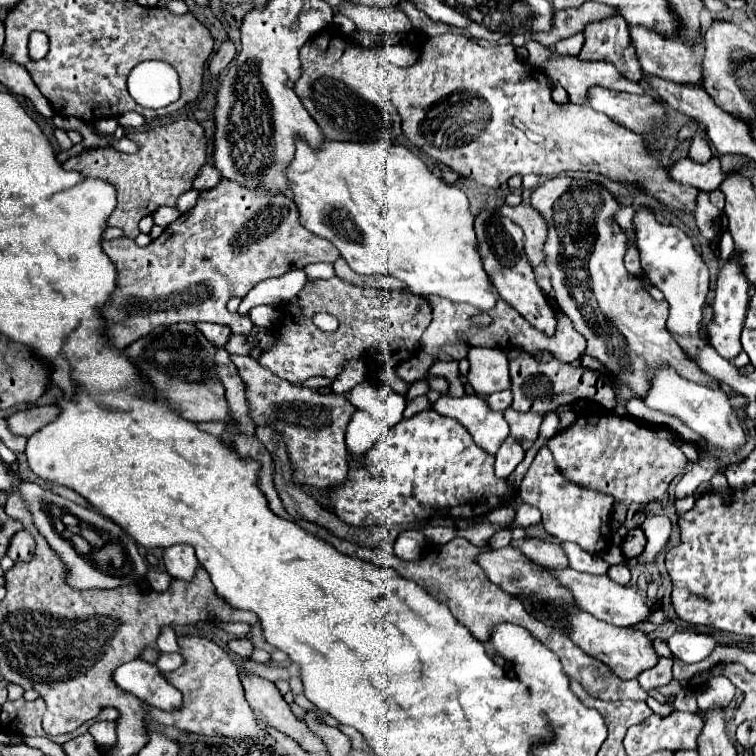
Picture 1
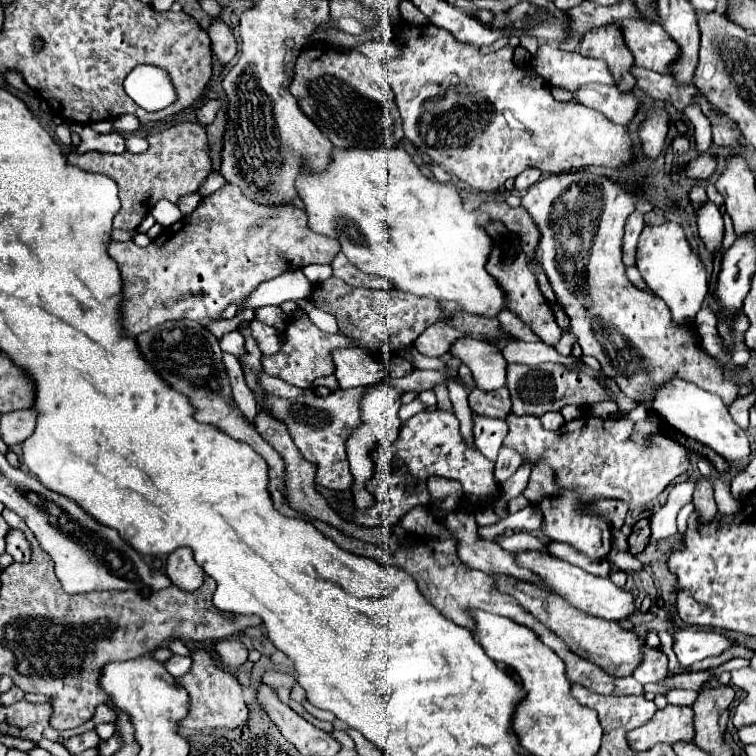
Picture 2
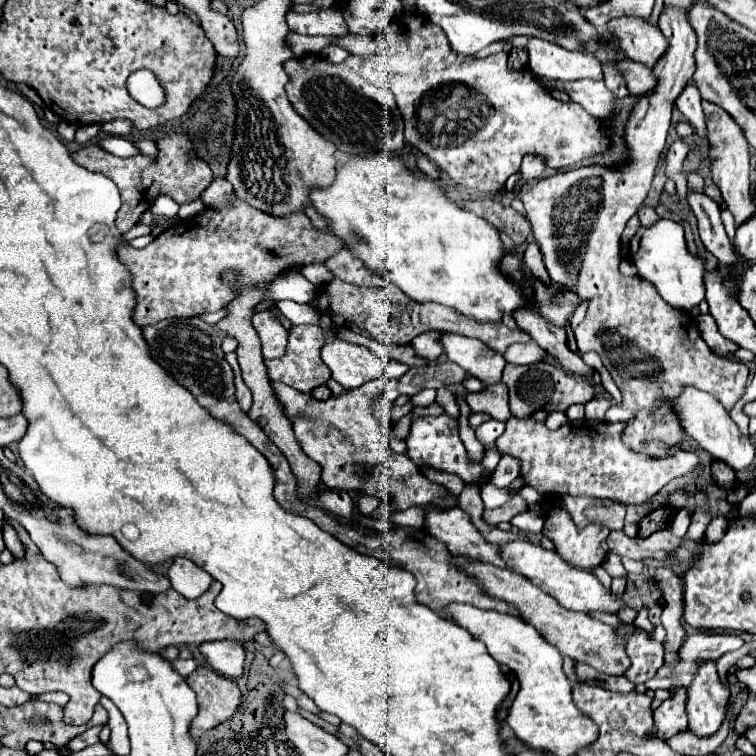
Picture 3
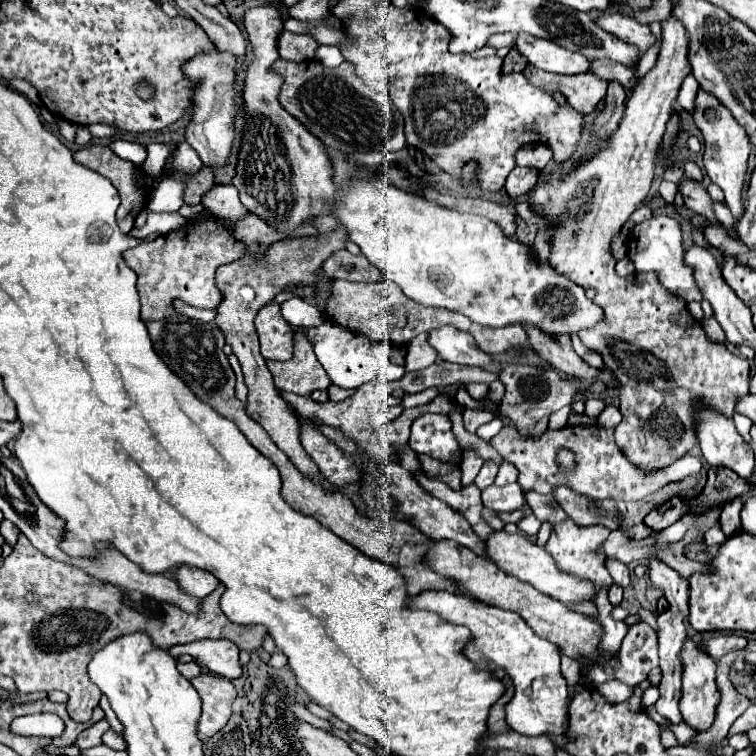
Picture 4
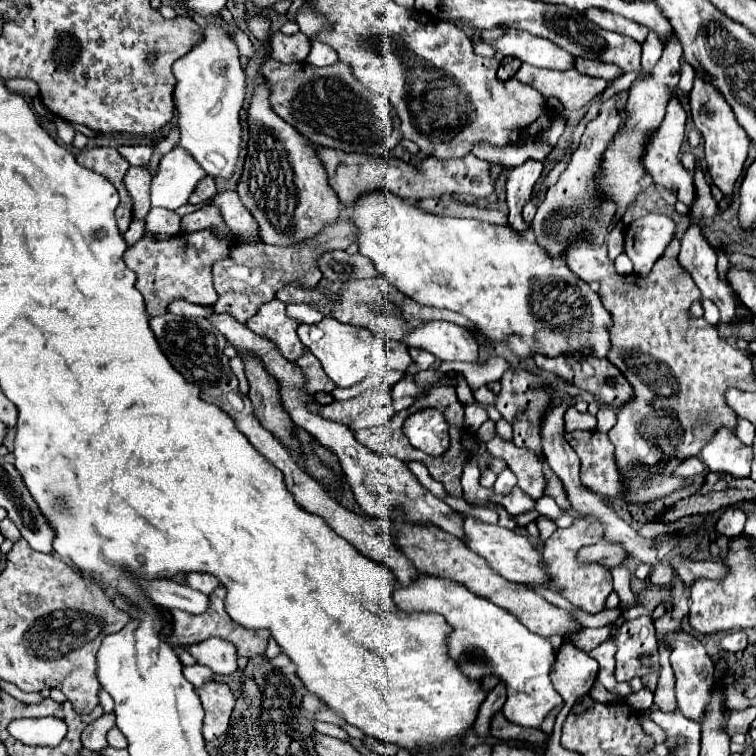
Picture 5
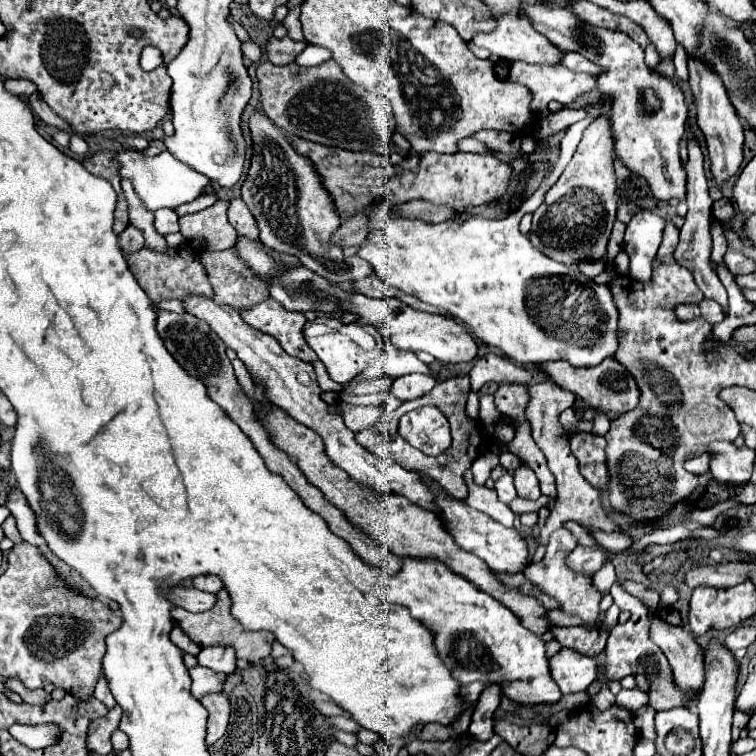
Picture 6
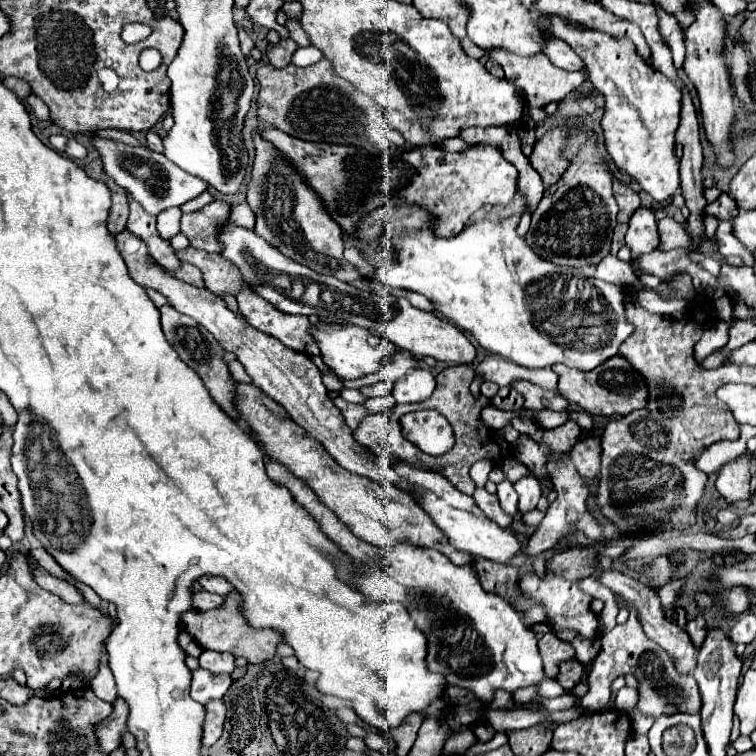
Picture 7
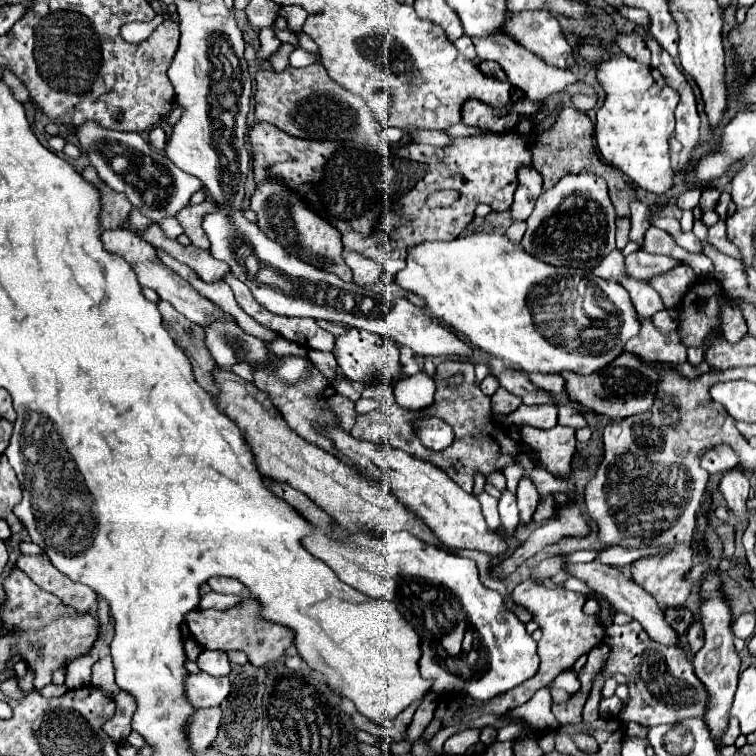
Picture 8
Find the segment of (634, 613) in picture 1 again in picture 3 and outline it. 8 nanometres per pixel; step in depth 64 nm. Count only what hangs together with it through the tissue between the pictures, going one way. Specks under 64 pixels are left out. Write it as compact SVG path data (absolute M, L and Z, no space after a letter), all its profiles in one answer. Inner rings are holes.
M508 542L502 548L502 558L506 558L512 572L520 572L522 576L530 578L538 588L546 590L562 606L576 612L604 612L604 614L618 614L626 604L622 602L622 596L612 594L610 588L606 588L594 574L580 570L576 566L570 566L560 554L548 552L542 546L530 544L530 542Z

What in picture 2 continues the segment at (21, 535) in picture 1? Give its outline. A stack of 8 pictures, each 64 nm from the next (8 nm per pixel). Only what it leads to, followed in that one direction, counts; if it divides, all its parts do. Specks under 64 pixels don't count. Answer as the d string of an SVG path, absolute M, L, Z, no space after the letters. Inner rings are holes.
M10 532L6 536L6 552L14 558L14 562L30 562L32 548L22 532Z

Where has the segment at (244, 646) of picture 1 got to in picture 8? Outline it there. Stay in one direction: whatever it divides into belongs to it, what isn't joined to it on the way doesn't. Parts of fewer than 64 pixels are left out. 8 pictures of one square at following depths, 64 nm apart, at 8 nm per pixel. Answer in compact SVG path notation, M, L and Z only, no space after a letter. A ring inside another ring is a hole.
M204 650L198 656L198 666L200 670L208 672L210 676L226 676L230 674L230 658L226 652L212 652L212 650Z

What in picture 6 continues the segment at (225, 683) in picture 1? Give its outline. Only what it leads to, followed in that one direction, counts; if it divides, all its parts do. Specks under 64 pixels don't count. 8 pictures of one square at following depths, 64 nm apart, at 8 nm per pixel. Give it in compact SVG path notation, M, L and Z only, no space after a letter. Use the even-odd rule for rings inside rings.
M212 692L206 694L200 702L208 710L206 744L214 744L226 732L228 718L230 718L230 700L224 692Z

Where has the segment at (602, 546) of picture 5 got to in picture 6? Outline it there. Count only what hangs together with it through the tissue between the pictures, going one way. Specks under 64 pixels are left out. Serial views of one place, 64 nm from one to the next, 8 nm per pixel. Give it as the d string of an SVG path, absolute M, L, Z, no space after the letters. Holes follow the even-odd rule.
M576 546L572 554L566 558L566 564L576 572L594 574L610 560L608 554L610 552L602 546Z

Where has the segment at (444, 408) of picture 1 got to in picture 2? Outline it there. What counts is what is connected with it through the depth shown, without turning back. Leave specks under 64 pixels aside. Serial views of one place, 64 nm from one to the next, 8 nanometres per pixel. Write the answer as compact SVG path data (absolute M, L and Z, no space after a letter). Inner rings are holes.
M472 412L472 422L474 422L474 444L476 448L494 462L498 456L498 450L502 448L502 442L508 434L508 426L502 418L490 418Z

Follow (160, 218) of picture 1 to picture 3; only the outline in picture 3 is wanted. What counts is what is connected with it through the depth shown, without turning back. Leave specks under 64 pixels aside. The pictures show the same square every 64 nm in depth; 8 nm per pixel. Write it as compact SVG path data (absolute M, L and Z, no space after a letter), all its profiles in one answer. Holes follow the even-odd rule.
M160 196L160 198L154 200L150 212L152 212L154 216L166 216L166 218L172 218L172 216L178 214L178 208L180 208L180 206L178 206L170 196Z

